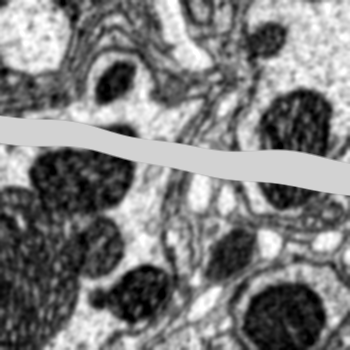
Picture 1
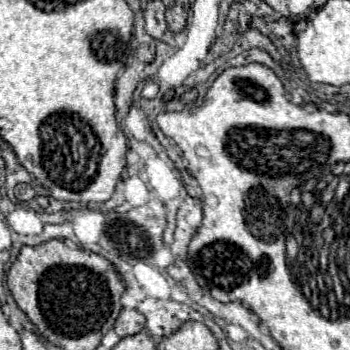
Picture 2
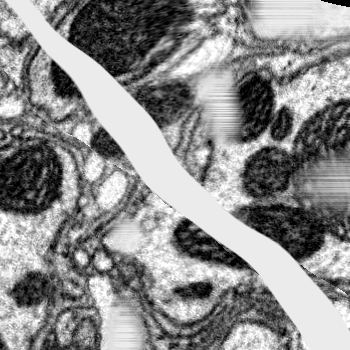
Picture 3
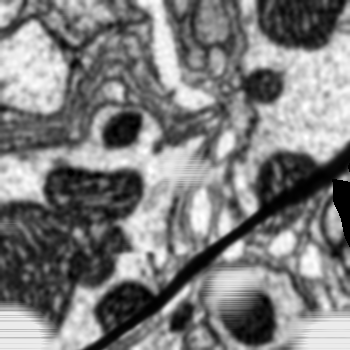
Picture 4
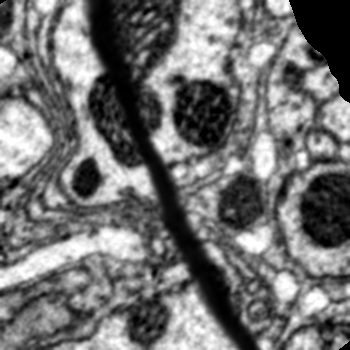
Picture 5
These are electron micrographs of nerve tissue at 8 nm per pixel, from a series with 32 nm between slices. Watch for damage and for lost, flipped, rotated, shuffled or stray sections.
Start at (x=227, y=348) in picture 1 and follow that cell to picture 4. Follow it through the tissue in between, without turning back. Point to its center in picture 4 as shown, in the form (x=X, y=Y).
(x=199, y=339)

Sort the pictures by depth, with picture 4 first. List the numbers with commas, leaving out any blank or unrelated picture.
4, 5, 1, 2, 3

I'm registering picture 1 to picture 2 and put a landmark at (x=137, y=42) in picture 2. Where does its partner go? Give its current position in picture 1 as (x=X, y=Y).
(x=239, y=39)

